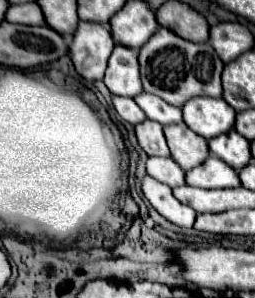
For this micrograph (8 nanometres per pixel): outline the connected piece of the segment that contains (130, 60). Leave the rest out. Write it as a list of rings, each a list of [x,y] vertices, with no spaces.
[[[115,45],[109,57],[103,83],[113,95],[121,95],[121,97],[139,95],[143,89],[141,89],[141,79],[139,79],[137,53],[131,49],[121,49],[121,45]]]

